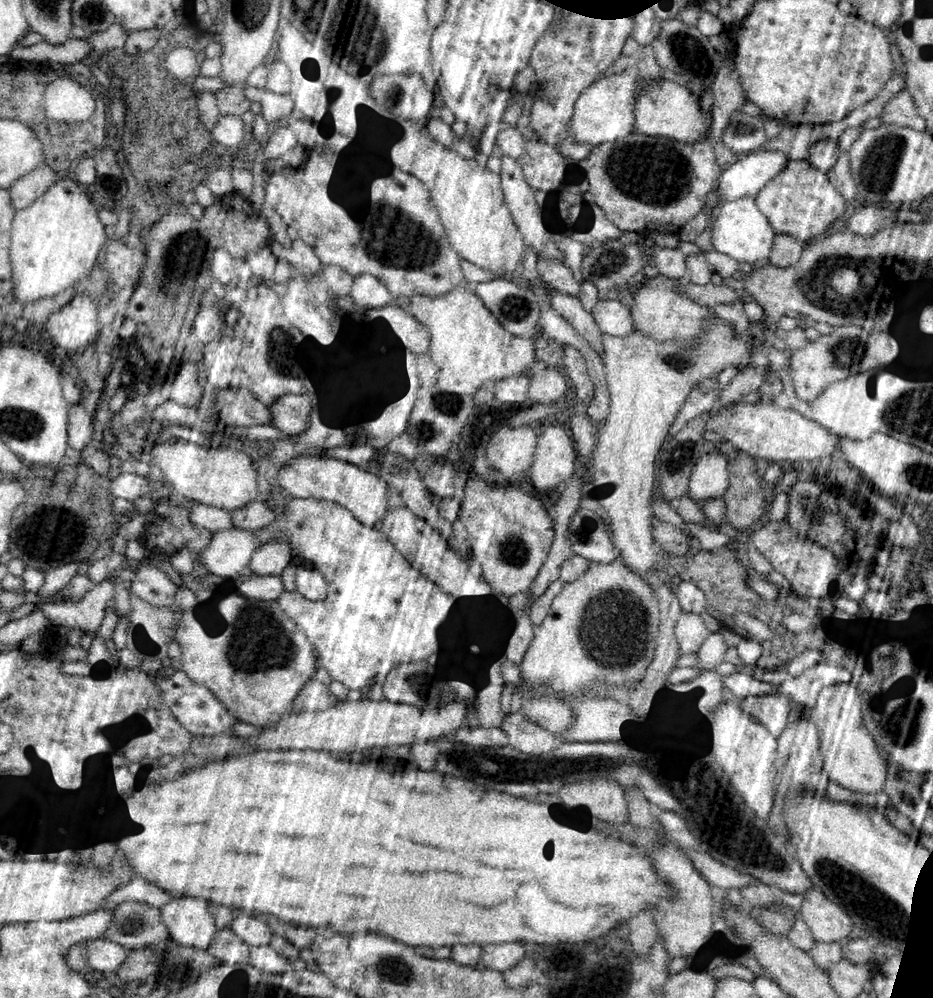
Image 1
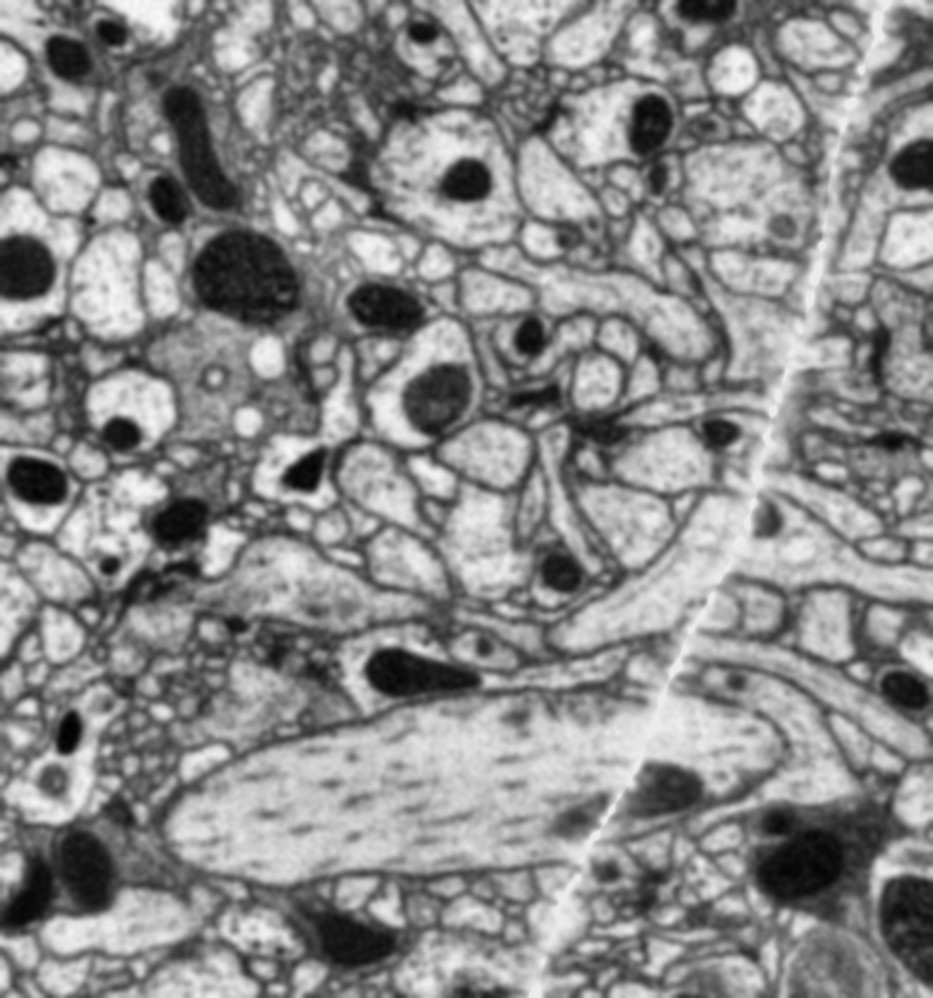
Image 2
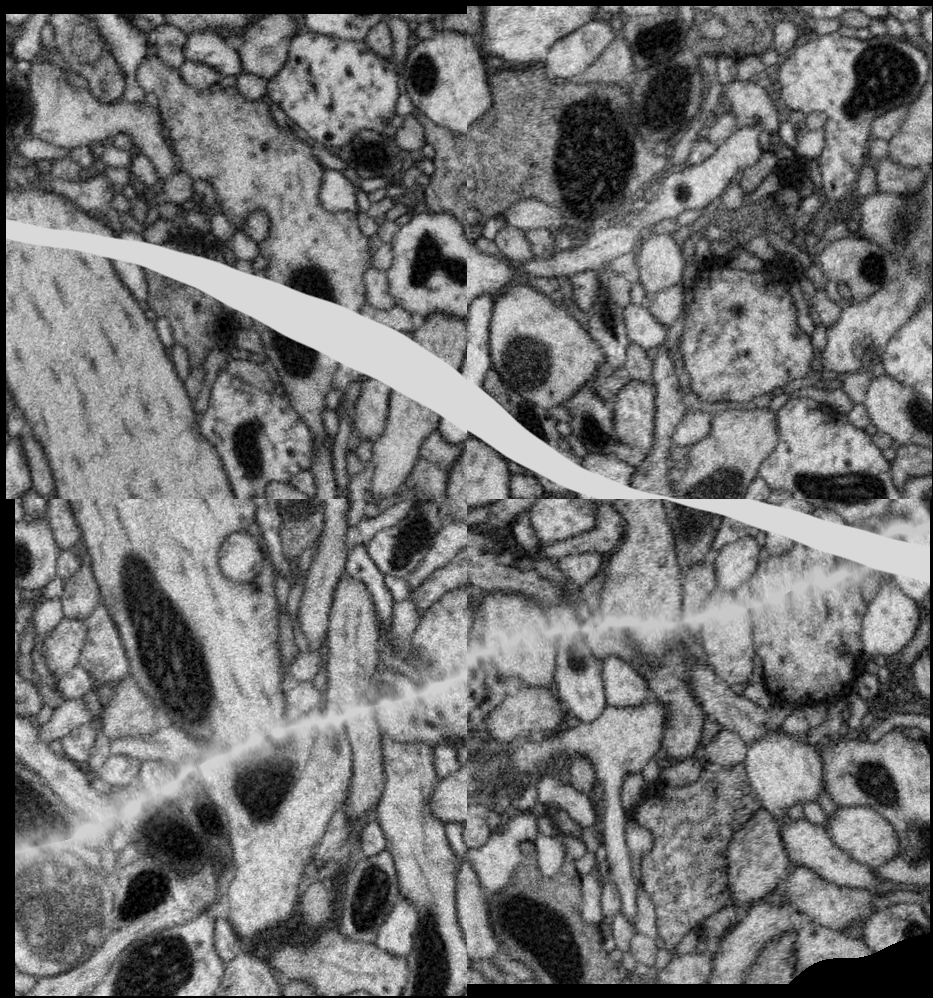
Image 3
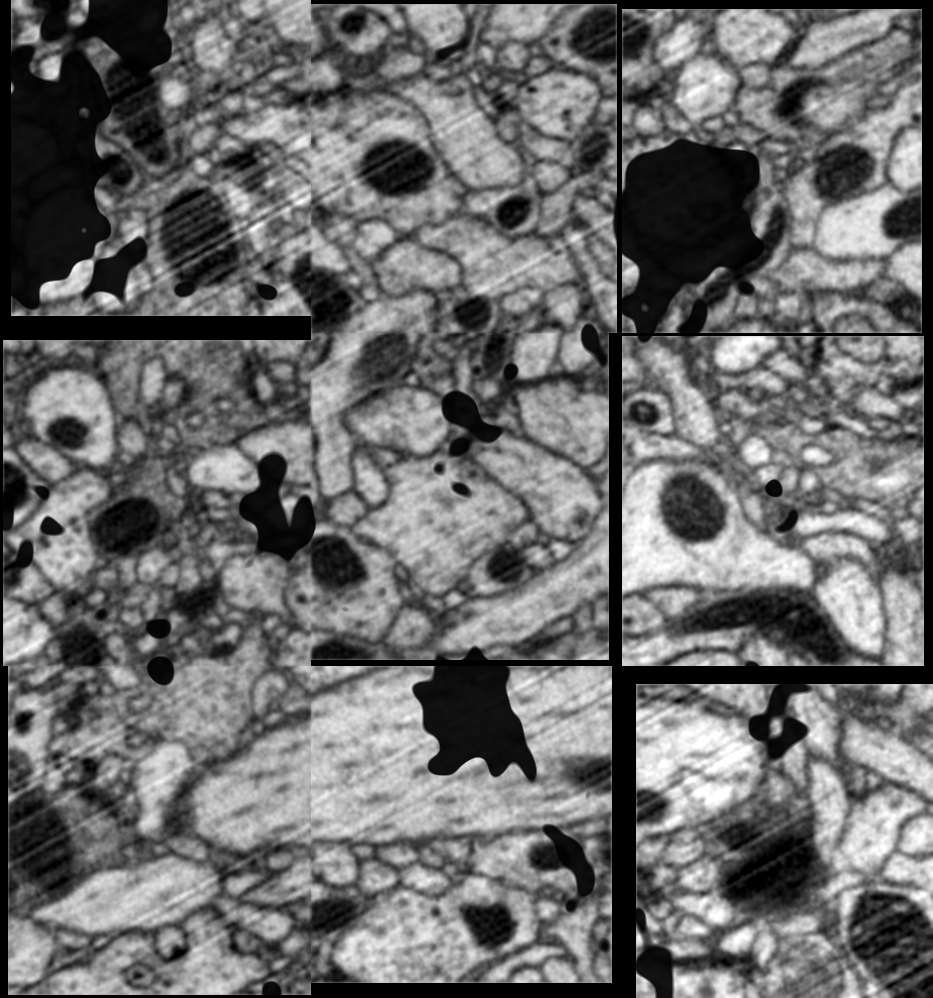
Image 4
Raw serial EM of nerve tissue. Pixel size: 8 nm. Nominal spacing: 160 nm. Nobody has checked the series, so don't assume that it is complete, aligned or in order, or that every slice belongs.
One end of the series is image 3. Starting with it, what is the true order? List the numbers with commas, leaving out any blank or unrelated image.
3, 2, 4, 1

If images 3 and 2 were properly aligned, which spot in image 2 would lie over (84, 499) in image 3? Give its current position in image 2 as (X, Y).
(429, 866)

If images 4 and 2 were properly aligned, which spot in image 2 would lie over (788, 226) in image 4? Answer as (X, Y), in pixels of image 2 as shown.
(863, 220)

